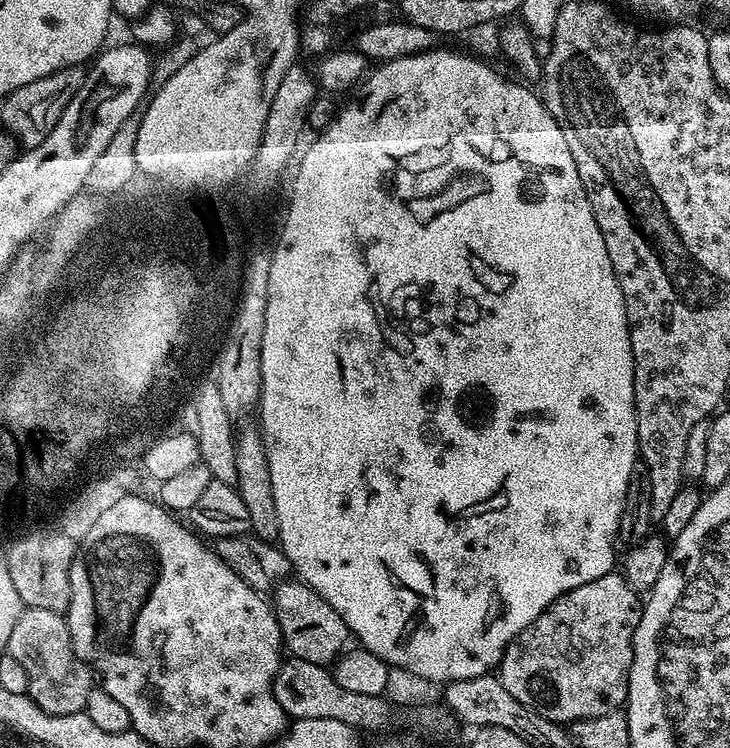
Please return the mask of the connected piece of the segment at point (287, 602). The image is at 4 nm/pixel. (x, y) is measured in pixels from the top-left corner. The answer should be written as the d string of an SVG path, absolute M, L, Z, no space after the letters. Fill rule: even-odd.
M289 578L276 585L270 596L270 603L280 627L283 647L287 651L289 648L292 656L328 666L349 647L350 633L346 622L342 622L338 610L334 610L334 606L330 606L330 602L320 597L310 585L299 579Z

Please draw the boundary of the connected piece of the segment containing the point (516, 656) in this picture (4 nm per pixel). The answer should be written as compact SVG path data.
M616 570L602 578L594 578L594 582L586 582L586 586L578 586L562 594L506 646L504 657L498 665L502 686L522 706L561 726L571 726L577 720L602 718L602 714L621 711L628 703L632 647L641 611L641 597Z

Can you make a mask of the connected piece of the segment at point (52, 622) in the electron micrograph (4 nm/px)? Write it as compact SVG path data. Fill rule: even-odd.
M25 608L10 632L7 655L18 658L26 669L27 695L51 716L75 717L83 713L94 687L94 673L72 645L68 621L54 610Z

